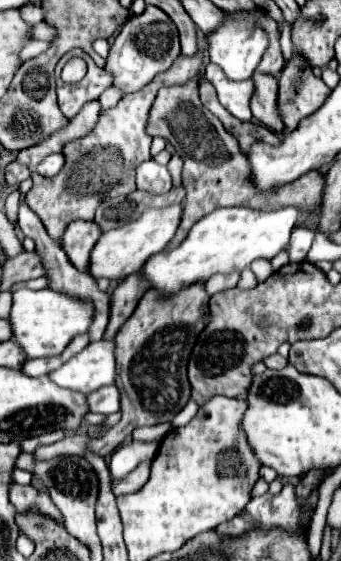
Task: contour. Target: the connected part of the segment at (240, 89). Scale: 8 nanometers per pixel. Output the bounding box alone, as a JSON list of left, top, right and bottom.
[204,63,254,121]

